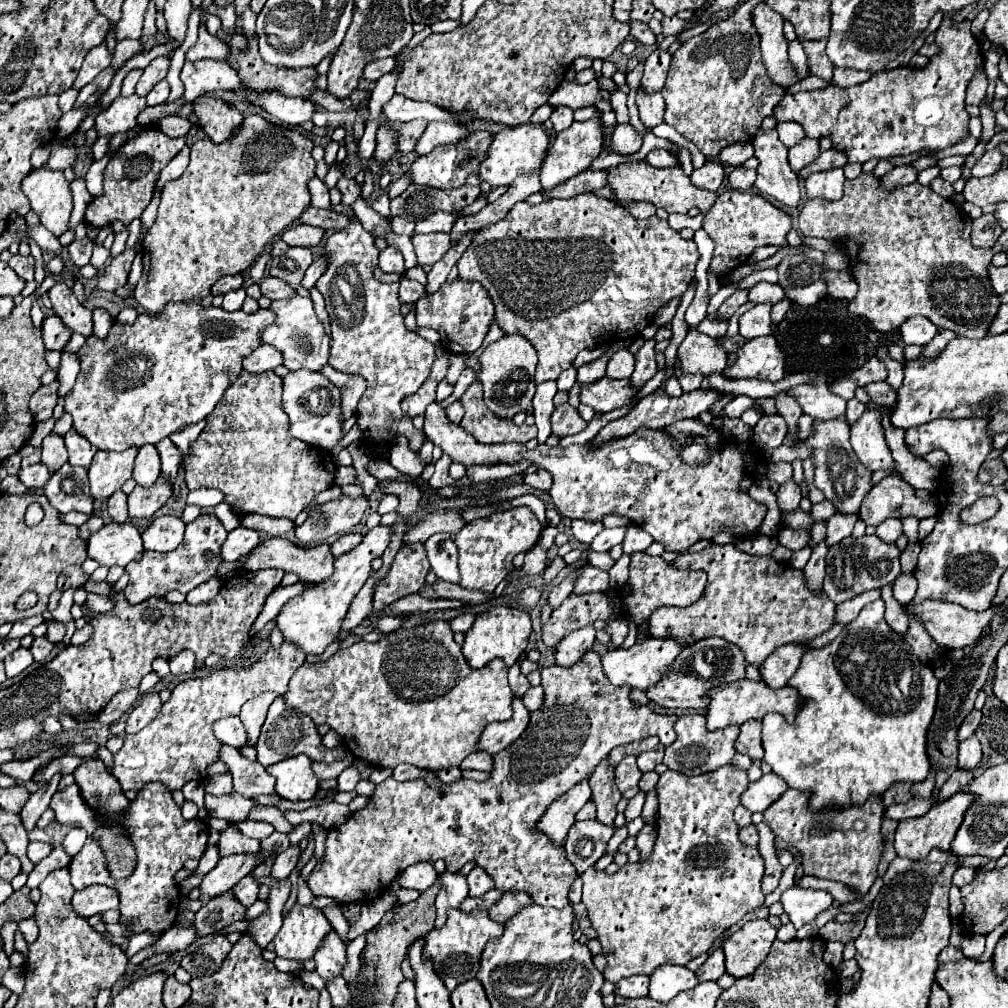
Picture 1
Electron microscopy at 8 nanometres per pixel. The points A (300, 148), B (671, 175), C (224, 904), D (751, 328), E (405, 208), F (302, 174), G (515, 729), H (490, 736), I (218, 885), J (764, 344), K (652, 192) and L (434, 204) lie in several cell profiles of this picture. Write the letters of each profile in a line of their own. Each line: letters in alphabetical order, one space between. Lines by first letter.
A F
B K
C
D
E L
G H
I
J

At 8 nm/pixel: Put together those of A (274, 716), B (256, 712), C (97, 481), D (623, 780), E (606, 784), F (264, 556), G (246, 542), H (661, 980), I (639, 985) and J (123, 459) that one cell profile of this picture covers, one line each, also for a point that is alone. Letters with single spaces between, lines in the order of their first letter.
A
B
C J
D
E
F
G
H
I

